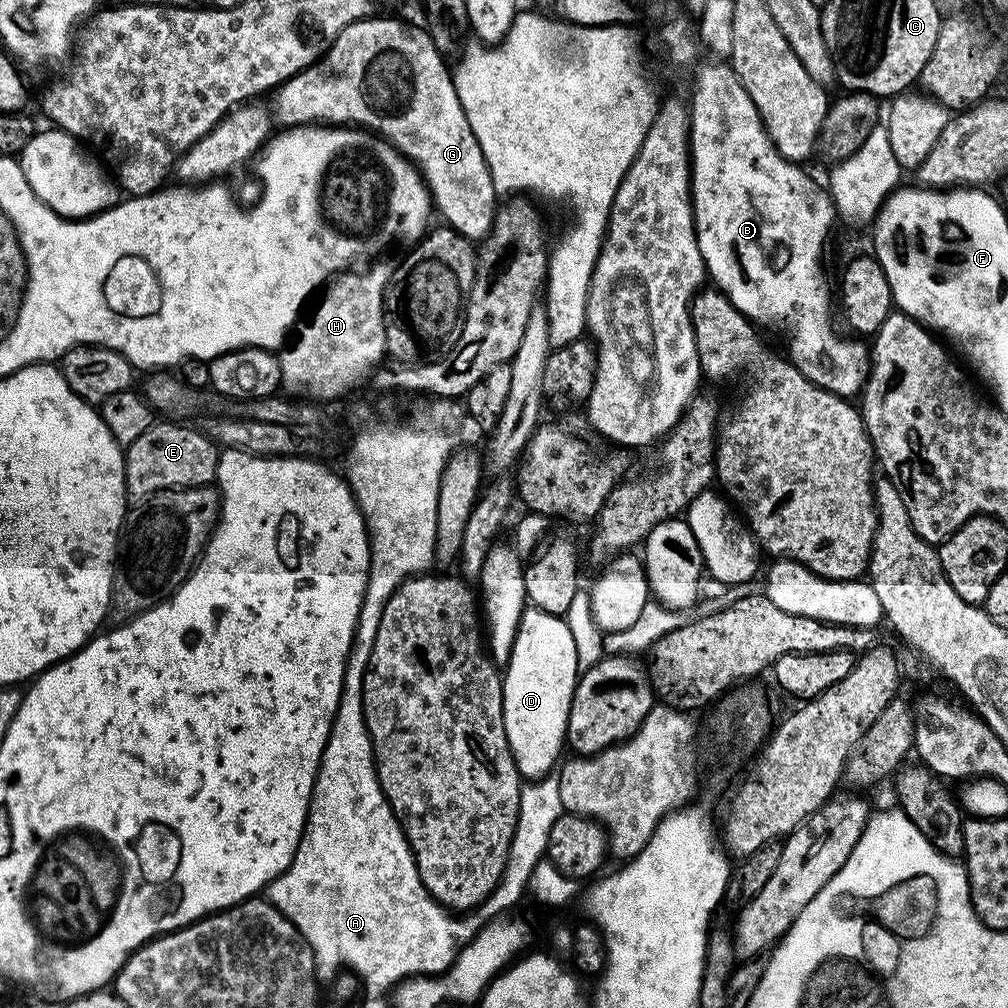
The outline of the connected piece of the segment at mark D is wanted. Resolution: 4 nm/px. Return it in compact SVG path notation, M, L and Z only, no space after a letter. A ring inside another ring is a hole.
M528 606L520 615L520 625L514 638L512 657L502 672L504 682L504 720L509 749L516 760L517 770L524 778L541 778L553 771L556 759L559 761L560 747L566 744L568 715L572 713L572 695L576 689L578 669L574 638L567 622L559 616L551 616L542 610Z

